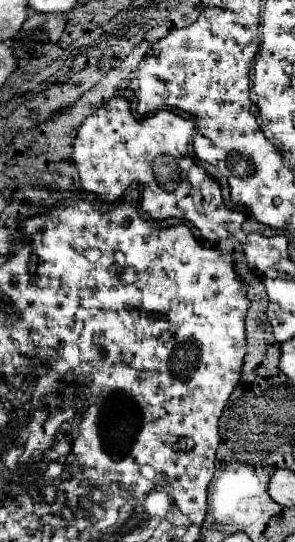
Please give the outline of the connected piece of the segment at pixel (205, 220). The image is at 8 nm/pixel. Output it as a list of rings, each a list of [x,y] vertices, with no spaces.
[[[112,97],[106,103],[102,103],[92,115],[84,119],[84,123],[78,129],[78,135],[74,139],[74,153],[72,161],[80,173],[80,183],[86,193],[92,193],[100,203],[112,203],[124,191],[136,187],[142,195],[142,211],[148,213],[154,221],[162,219],[180,219],[180,221],[190,221],[204,239],[208,241],[220,241],[234,237],[238,231],[242,231],[242,221],[244,215],[240,211],[232,211],[224,205],[222,195],[220,195],[220,185],[208,177],[206,183],[192,183],[190,181],[190,171],[196,165],[190,157],[188,145],[190,137],[194,133],[194,123],[190,119],[180,117],[174,111],[158,111],[154,115],[136,119],[130,109],[130,101],[126,97]]]

